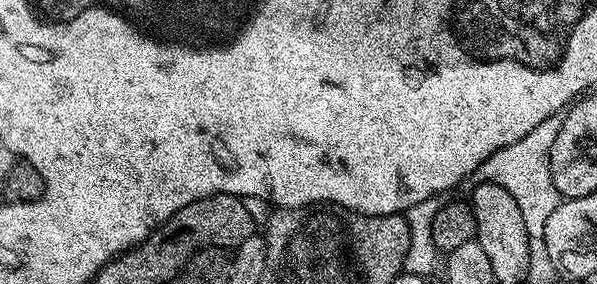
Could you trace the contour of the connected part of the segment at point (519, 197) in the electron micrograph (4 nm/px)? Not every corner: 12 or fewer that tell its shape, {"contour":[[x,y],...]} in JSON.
{"contour":[[560,116],[483,159],[475,174],[510,193],[530,239],[563,200],[549,152]]}

